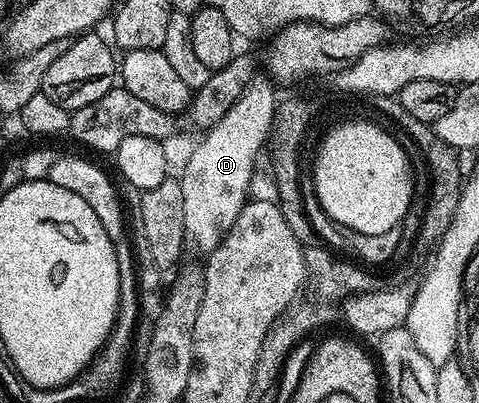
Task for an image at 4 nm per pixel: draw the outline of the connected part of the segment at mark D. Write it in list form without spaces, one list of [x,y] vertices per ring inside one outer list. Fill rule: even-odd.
[[[269,77],[251,78],[244,92],[240,92],[236,104],[232,104],[221,120],[201,135],[202,143],[191,152],[186,167],[180,173],[186,240],[202,256],[208,256],[220,245],[248,201],[246,193],[254,178],[254,161],[258,158],[258,149],[267,145],[270,132],[274,129],[274,89],[275,83]]]

